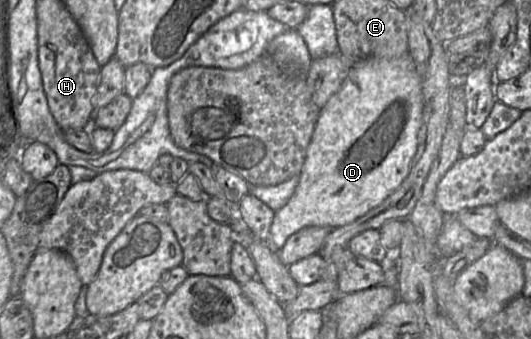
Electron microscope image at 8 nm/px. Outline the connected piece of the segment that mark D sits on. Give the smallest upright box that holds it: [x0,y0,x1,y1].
[270,52,423,249]

